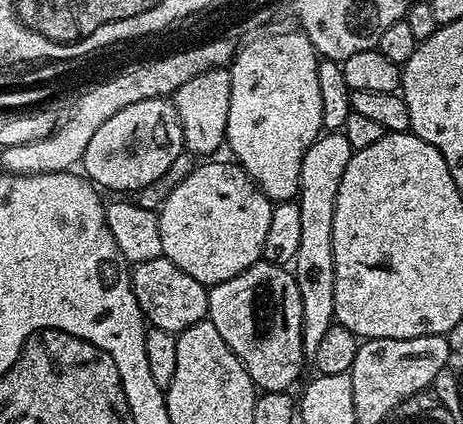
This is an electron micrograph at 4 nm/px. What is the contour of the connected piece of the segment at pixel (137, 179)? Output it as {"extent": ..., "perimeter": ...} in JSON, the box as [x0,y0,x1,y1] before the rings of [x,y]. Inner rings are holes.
{"extent":[81,97,184,195],"perimeter":[[[165,97],[141,99],[141,103],[117,111],[117,115],[105,119],[105,123],[97,127],[93,139],[89,139],[89,147],[85,147],[81,169],[87,180],[100,190],[112,189],[119,193],[115,195],[131,195],[147,185],[162,182],[173,159],[184,151],[183,128],[174,100]]]}

